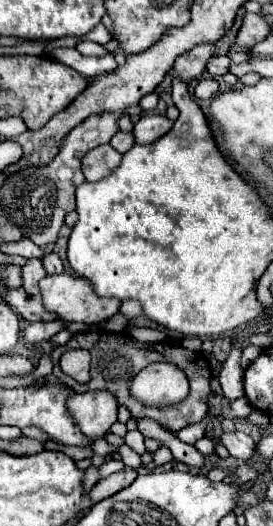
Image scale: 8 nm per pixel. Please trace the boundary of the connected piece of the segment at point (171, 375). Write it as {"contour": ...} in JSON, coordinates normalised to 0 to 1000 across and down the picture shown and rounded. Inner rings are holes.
{"contour":[[[553,692],[524,700],[480,726],[480,753],[524,772],[626,772],[656,768],[692,749],[692,726],[670,703],[634,692]]]}

